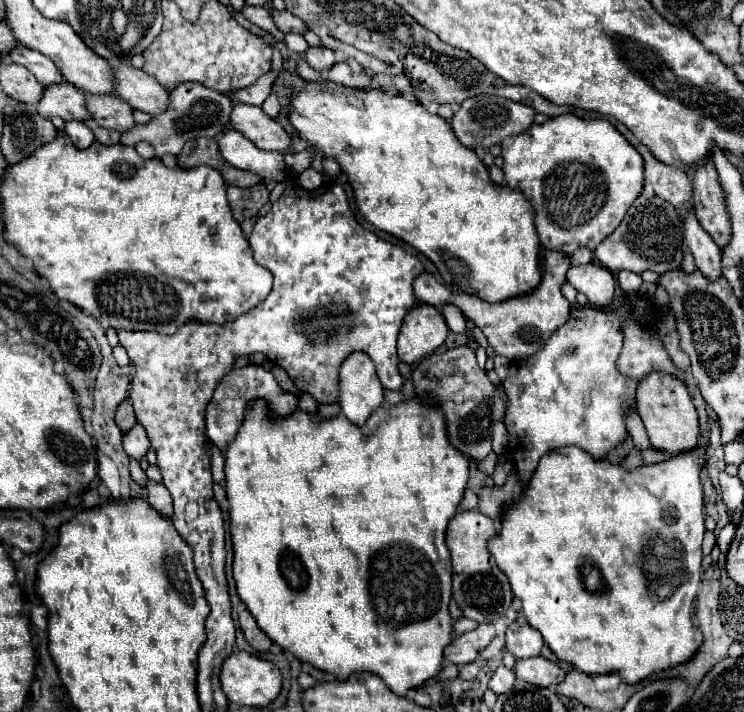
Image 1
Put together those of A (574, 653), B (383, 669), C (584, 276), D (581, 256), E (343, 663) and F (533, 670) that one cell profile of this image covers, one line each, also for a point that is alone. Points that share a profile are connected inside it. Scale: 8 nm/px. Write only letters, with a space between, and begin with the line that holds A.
A
B E
C
D
F

